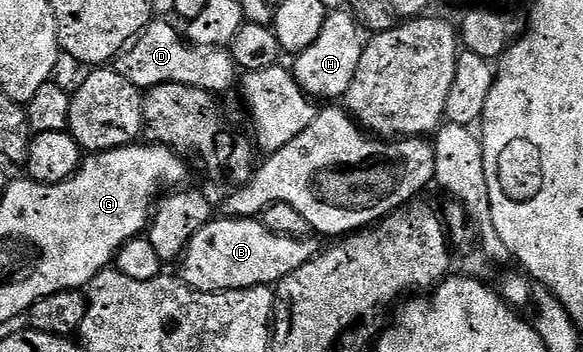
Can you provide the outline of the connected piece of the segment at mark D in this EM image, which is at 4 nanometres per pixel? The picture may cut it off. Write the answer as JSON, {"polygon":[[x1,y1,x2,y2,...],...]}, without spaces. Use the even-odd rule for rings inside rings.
{"polygon":[[152,21,134,43,119,56,117,70,121,77,140,89,176,83,189,85,202,91,220,93,237,83,237,68,231,59,231,52,207,45,192,45,182,34,175,32,171,23],[236,75,236,79,235,79]]}

